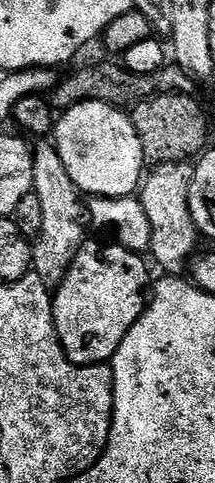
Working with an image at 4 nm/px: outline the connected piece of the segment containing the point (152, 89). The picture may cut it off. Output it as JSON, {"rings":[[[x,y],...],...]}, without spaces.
{"rings":[[[124,63],[117,64],[89,64],[86,68],[77,68],[70,76],[62,75],[57,85],[51,92],[51,103],[54,109],[64,110],[82,104],[83,102],[103,102],[112,108],[131,110],[139,102],[147,98],[155,98],[163,94],[180,92],[182,94],[192,93],[195,87],[193,77],[176,66],[164,66],[151,74],[132,73]]]}

